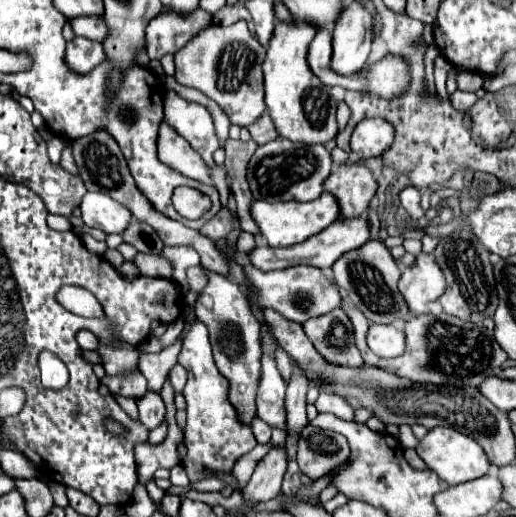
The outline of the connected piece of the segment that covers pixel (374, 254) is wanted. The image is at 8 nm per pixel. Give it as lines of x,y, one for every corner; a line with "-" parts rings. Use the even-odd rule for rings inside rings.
367,241
355,251
343,253
333,263
333,275
335,283
343,287
347,297
353,301
353,305
371,321
371,323
393,323
393,321
407,321
413,317
411,309
407,307
401,291
397,289
401,271
395,267
395,259
391,257
389,249
381,241

